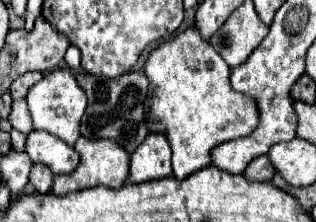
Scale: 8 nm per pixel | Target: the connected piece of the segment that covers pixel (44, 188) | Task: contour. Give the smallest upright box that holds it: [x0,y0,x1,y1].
[29,164,53,194]

